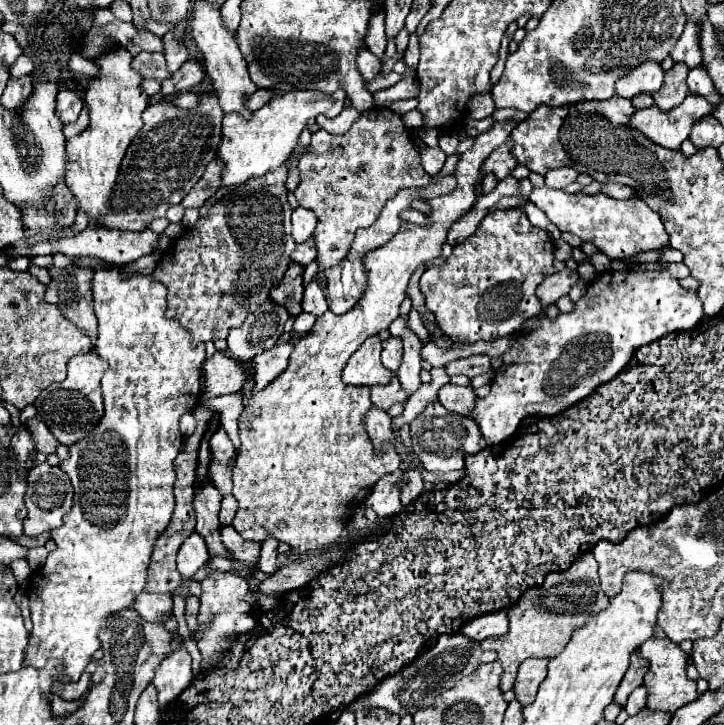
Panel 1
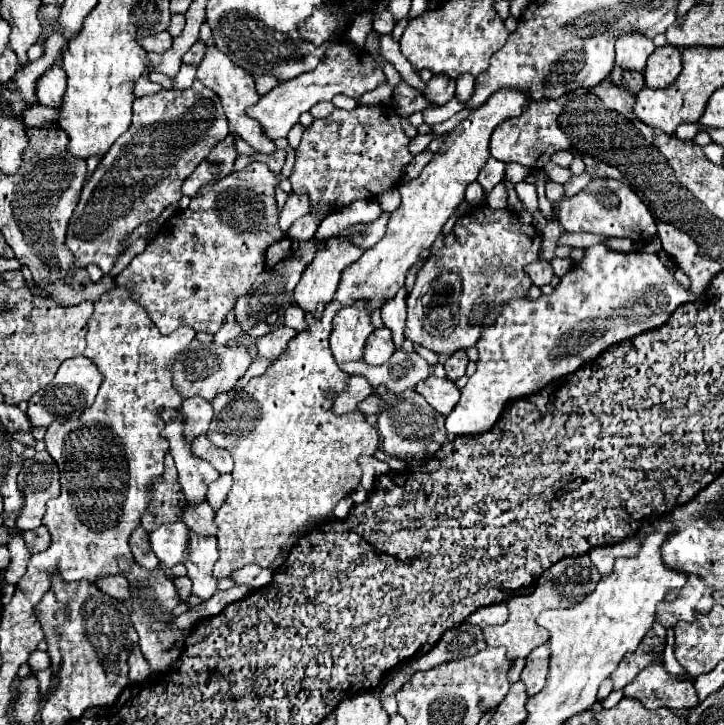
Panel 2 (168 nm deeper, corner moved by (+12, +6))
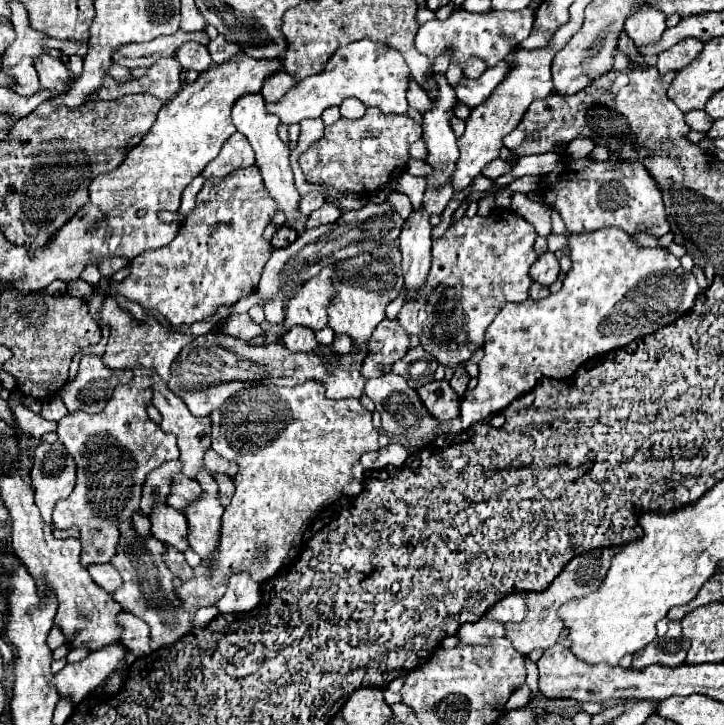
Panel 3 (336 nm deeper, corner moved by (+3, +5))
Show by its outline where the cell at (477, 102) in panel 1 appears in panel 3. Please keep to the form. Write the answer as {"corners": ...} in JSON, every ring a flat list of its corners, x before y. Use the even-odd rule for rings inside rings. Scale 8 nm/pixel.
{"corners":[[469,58,467,64,465,64,465,68,463,68,463,74,465,74,467,78,471,78,471,80,477,80,485,70,487,70,487,64,485,64,483,60,479,60,479,58]]}

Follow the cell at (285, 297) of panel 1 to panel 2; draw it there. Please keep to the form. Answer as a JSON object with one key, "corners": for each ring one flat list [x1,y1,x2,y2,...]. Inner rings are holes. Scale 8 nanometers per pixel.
{"corners":[[286,235,280,241,276,241,274,245,270,245,268,251,266,251,266,267,272,267,280,259,284,259,284,255,290,253,290,247,292,247,292,241]]}

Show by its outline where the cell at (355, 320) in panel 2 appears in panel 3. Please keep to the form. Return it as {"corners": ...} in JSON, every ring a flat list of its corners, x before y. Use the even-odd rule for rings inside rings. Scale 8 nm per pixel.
{"corners":[[393,242,389,246,377,246,371,252,363,252,359,256,337,262,337,272,333,276,333,284,337,290,335,302,329,306,329,326,335,336,349,336,357,348,363,348,379,322,385,320,385,308,391,300,399,296,403,286,401,278,401,252,399,244]]}

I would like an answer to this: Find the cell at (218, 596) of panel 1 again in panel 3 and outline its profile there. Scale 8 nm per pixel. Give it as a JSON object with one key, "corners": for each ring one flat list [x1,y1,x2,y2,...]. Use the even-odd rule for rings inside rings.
{"corners":[[201,470,197,482,205,494,201,500,191,504,185,514,189,522,189,544,191,550,201,556,201,562,209,562,213,550,217,550,217,538,221,538,223,506,217,500,217,484,209,472]]}

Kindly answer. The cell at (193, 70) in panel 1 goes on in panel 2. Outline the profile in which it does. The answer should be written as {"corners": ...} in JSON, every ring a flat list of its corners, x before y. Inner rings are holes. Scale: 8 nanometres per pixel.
{"corners":[[196,41,196,43,192,45,192,49,184,55,184,63,200,65,200,61,204,59,204,51,206,51,206,47,204,47,204,45,206,45,204,41]]}

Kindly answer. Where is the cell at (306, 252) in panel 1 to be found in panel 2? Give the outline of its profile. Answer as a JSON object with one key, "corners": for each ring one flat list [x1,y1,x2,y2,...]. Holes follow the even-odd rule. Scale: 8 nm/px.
{"corners":[[308,213,308,215,300,217,300,219,298,219,290,229,288,229,286,235,288,235,290,239,294,239,294,241,308,241,308,239,314,237,314,233,316,233,320,221,322,221,320,217]]}

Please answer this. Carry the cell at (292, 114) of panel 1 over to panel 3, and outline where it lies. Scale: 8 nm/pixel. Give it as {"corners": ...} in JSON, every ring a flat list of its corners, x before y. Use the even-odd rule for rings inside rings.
{"corners":[[359,40,349,46,337,48,317,76,297,82,279,102,267,104,267,110,271,114,277,114,281,124,291,126,299,124,305,118,319,118,325,108,341,106,345,98,353,96,361,100,365,106,375,106,385,114,391,112,407,114,409,108,405,98,407,82,409,82,409,68,397,50,391,50,389,46,383,44,375,44,371,40]]}

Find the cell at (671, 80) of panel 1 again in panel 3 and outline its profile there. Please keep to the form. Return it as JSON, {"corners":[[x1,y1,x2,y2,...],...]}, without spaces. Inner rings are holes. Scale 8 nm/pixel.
{"corners":[[697,38,681,40,681,42,677,42,675,46,671,46,669,50,665,50,665,52,661,52,657,56,657,70,661,74,679,72,689,62,693,62,701,50,703,50,703,42,701,40,697,40]]}

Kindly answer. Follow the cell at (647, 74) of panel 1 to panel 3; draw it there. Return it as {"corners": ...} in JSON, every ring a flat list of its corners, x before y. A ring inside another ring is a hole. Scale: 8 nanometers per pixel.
{"corners":[[639,8,627,18,625,32,637,48,653,46,665,32,665,16,655,8]]}

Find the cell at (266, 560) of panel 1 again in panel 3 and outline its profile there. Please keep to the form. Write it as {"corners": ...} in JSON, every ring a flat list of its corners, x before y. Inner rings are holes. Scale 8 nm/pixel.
{"corners":[[235,574,227,582,227,592,219,598,217,608,221,612,237,614,237,612,249,612,261,602,261,582,249,578,249,574]]}

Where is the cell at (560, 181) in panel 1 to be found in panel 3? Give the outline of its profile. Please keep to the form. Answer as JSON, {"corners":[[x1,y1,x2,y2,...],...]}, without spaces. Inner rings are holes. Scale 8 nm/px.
{"corners":[[575,138,573,142,569,142,569,146,565,148,565,154,569,158,587,158,593,150,593,142,589,138]]}

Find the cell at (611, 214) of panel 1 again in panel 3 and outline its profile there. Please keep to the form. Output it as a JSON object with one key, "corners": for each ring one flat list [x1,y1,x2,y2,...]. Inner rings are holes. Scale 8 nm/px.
{"corners":[[563,158,561,164,575,166,556,166,543,177,541,190,543,200,561,212,561,218,567,226,569,234,589,234,591,230,601,228,621,228,627,234,647,232,653,236,663,236,669,232,669,222,665,214,665,206,661,200,661,192,643,164,627,164,627,162,593,162,585,160,569,160]]}

